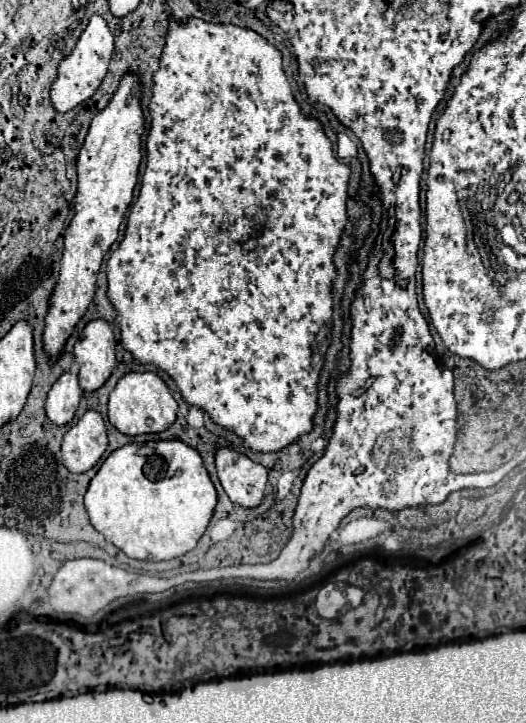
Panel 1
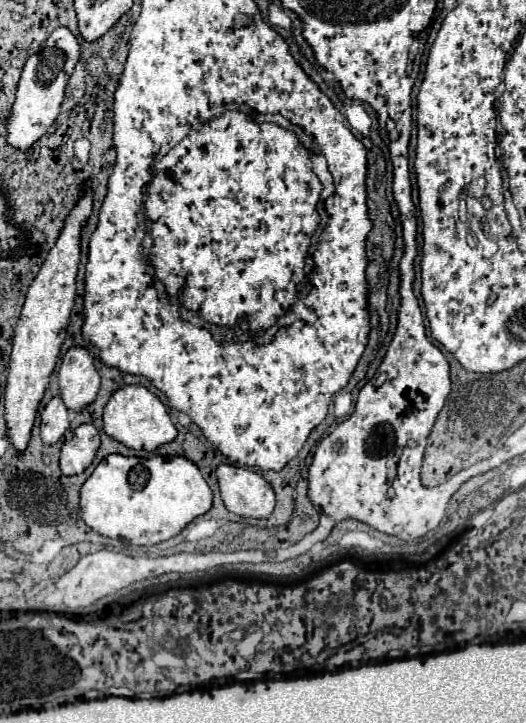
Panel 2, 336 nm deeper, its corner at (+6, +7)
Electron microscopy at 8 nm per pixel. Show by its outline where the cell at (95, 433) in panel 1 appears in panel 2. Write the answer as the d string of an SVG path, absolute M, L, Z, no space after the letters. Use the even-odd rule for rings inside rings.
M81 424L71 430L61 448L61 472L65 476L81 474L95 458L99 448L99 432L93 424Z

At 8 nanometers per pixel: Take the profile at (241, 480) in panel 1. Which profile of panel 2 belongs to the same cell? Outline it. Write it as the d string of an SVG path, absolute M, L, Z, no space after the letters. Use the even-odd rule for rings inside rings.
M223 464L217 468L217 478L221 498L229 512L245 518L267 518L275 508L275 492L257 472Z

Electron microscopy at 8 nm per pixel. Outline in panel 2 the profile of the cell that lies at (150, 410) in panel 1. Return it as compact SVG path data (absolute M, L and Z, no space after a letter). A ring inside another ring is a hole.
M125 386L109 398L103 412L103 430L107 432L107 436L111 436L127 448L149 452L157 450L161 444L173 442L177 436L177 428L173 426L167 408L145 386Z

